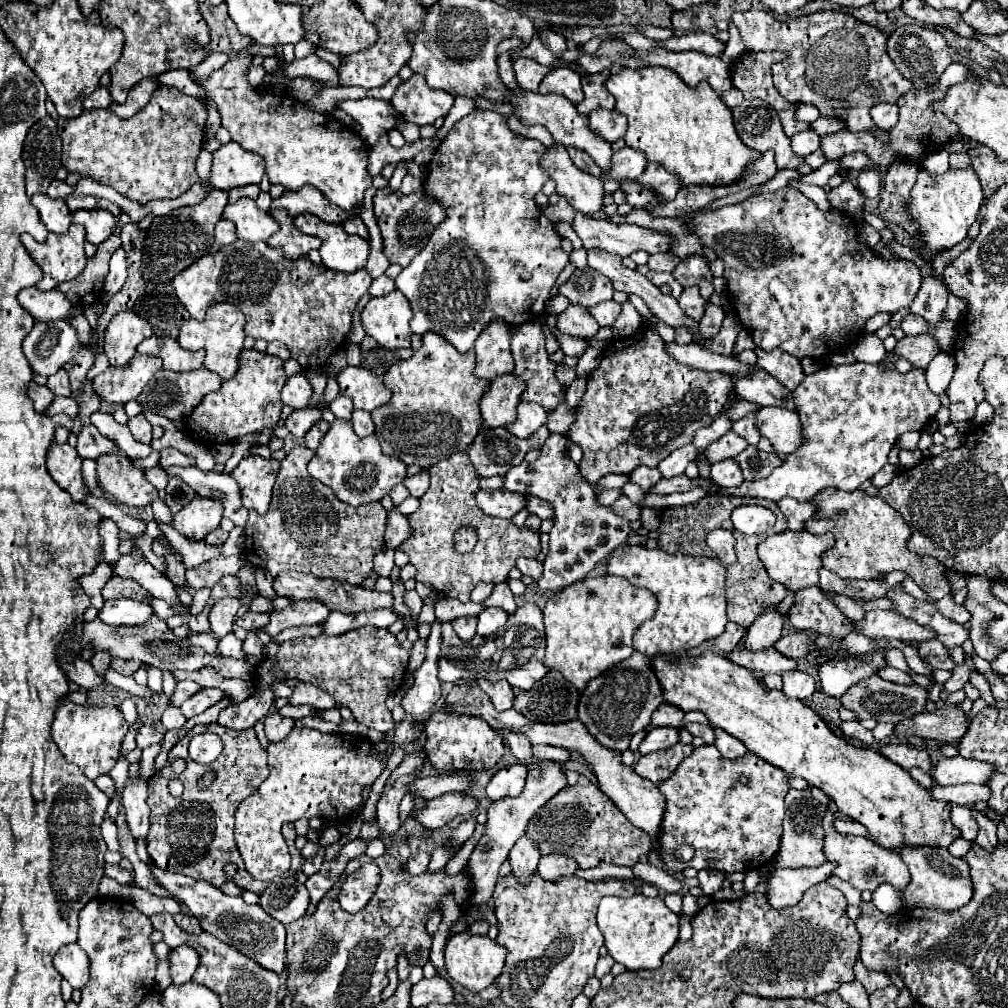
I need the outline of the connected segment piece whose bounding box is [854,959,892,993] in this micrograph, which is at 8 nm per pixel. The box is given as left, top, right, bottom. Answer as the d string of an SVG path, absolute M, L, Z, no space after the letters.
M858 959L858 961L856 961L856 965L854 965L854 975L856 975L856 979L864 985L864 989L866 989L868 993L874 993L876 989L884 989L886 985L890 985L890 983L892 983L892 981L890 981L890 977L888 977L886 973L868 969L860 959Z

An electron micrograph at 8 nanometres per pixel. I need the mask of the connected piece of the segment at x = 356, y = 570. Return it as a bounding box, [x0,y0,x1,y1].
[244,447,388,585]

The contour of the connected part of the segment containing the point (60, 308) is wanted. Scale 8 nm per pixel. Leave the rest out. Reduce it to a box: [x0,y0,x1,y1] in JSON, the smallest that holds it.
[18,287,74,321]

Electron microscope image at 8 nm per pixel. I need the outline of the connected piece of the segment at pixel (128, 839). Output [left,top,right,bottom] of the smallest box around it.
[116,813,146,871]

